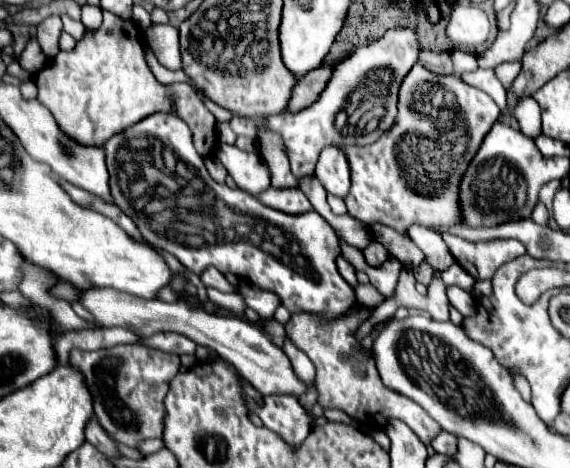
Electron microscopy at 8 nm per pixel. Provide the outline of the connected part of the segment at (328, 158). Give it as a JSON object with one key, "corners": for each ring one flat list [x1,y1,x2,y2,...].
{"corners":[[324,148,316,164,316,178,328,194,346,198,350,192,350,164,346,162,346,154,338,148]]}

